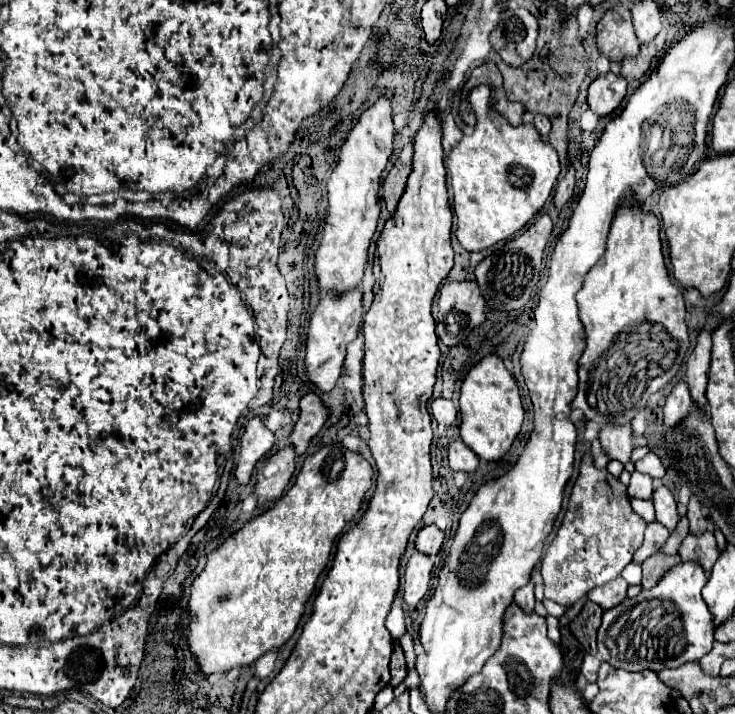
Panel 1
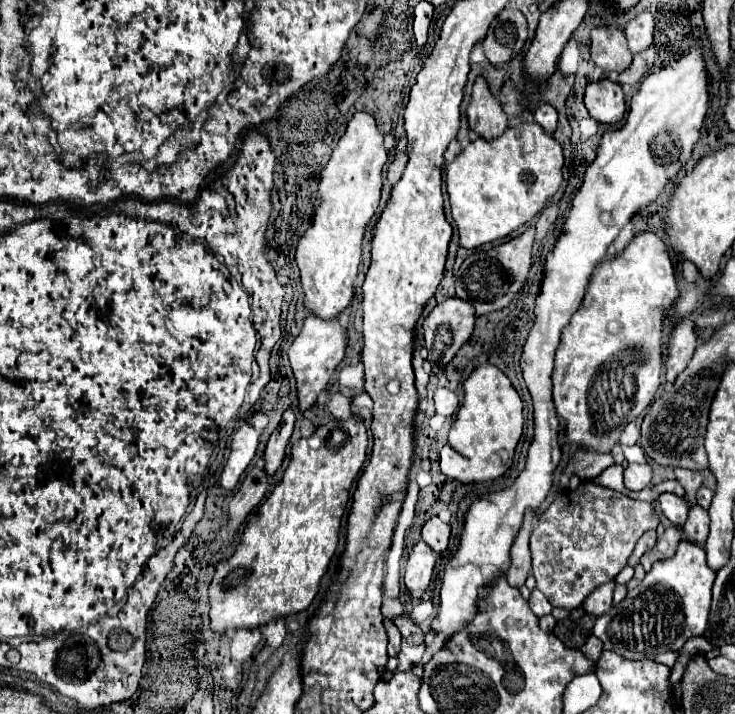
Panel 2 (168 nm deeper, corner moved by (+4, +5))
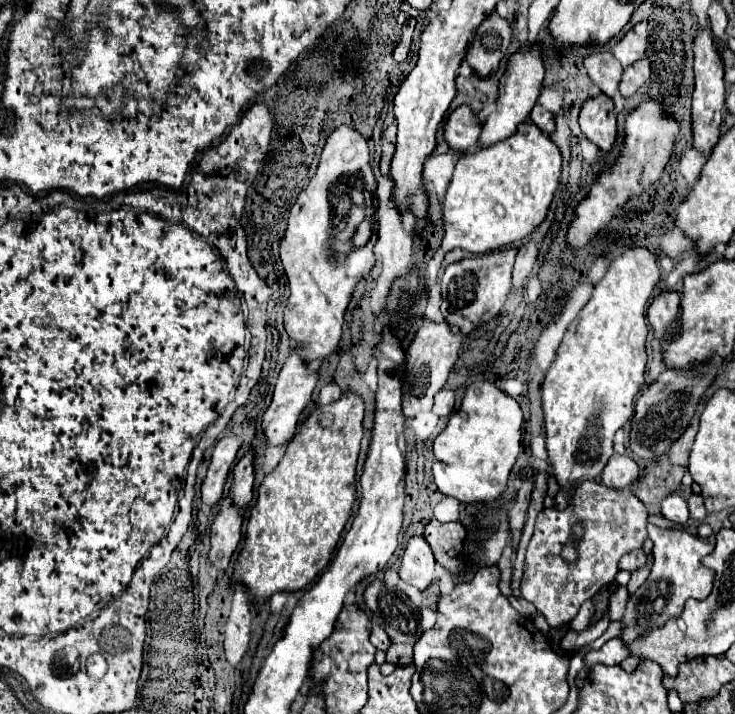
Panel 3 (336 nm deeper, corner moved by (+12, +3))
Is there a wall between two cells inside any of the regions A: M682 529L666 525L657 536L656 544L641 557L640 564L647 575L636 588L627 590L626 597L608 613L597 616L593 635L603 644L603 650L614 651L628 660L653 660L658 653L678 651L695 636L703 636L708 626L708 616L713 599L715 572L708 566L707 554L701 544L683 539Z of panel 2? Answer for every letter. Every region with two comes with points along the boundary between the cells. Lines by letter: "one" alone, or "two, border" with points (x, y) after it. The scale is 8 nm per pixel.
A: two, border (682, 538), (677, 543), (675, 551), (667, 558), (658, 560), (647, 573)

